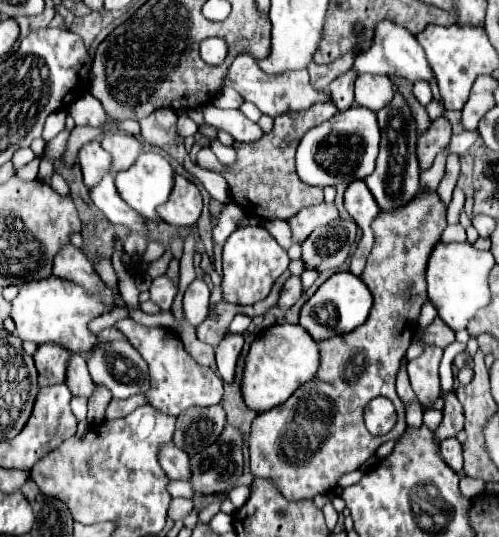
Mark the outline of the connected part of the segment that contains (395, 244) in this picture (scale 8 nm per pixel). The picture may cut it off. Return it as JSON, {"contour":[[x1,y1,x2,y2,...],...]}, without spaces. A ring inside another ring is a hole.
{"contour":[[421,190,421,194,409,202,407,206,391,212,381,212,373,220,373,232,375,232,375,246,369,254,367,266,361,274,363,282,373,294,373,308,367,318,367,322,353,332,327,338,319,342,321,350,321,366,317,376,303,384,285,404,279,404,267,412,257,414,251,426,249,434,249,468,255,478,265,478,275,484,275,488,293,502,299,500,311,500,317,494,329,494,333,488,337,488,337,482,343,474,349,474,357,468,361,468,375,452,377,448,393,438,399,438,407,424,405,424,405,408,395,392,395,378,401,366,401,360,405,356,405,350,413,338,413,330,417,328,417,318,419,318,419,308,427,300,427,290,425,290,425,278,423,270,427,268,427,258,435,244,441,238,441,232,445,230,447,220,445,220,445,206,439,200,437,194],[385,396,393,402,397,410,397,424,393,430,385,436,373,436,365,428,363,422,363,410,365,406,377,398]]}

